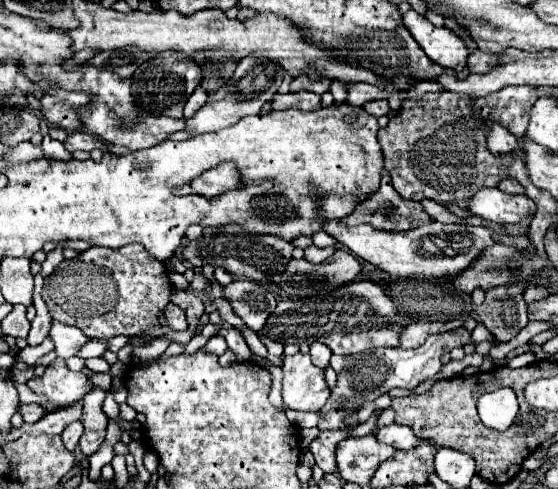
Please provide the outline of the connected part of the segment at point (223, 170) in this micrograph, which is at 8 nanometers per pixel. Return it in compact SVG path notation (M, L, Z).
M226 162L226 164L220 164L204 174L200 174L196 180L192 180L190 184L182 186L176 190L176 196L182 194L198 194L198 196L204 196L208 200L216 198L216 196L222 196L224 192L228 190L236 190L242 186L242 176L238 172L238 168L232 164L232 162Z

